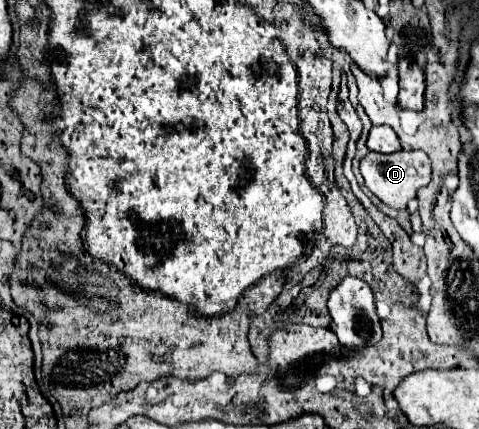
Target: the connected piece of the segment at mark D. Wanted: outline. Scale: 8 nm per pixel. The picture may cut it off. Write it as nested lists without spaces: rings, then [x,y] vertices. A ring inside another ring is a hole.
[[[399,150],[393,154],[369,152],[361,160],[361,176],[365,178],[365,186],[387,206],[395,210],[407,208],[407,202],[417,196],[417,190],[431,182],[431,162],[421,150]]]

